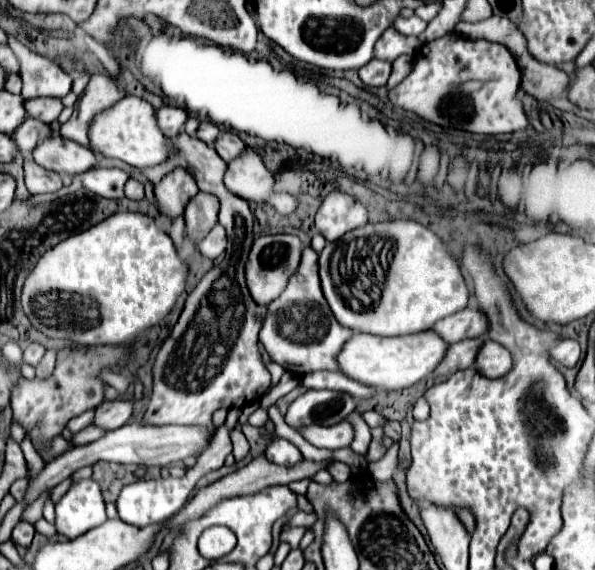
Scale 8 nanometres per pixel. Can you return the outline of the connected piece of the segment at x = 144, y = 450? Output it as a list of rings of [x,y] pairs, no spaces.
[[[127,423],[115,431],[105,433],[101,439],[83,445],[73,447],[71,451],[63,453],[61,457],[55,457],[45,465],[45,469],[31,481],[25,499],[31,503],[37,499],[37,495],[49,487],[55,487],[63,479],[67,479],[73,471],[95,465],[97,461],[115,461],[115,463],[135,463],[145,467],[167,467],[177,461],[183,461],[185,457],[199,457],[213,441],[215,433],[203,431],[203,427],[151,427],[143,423]]]

